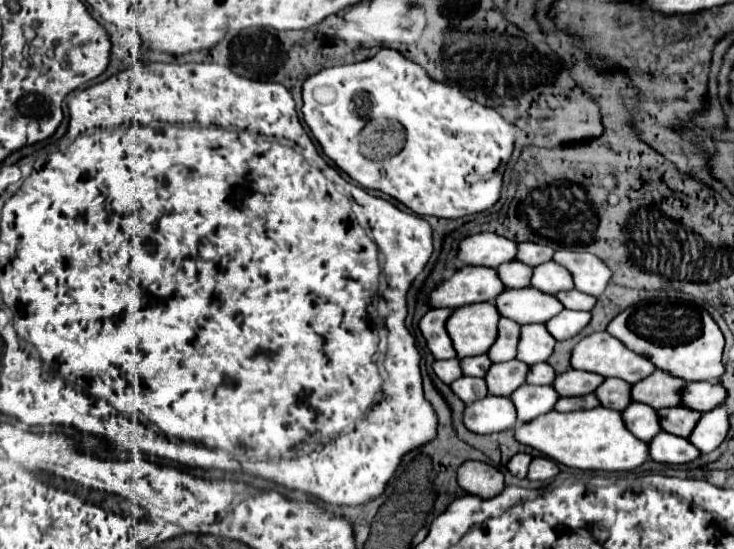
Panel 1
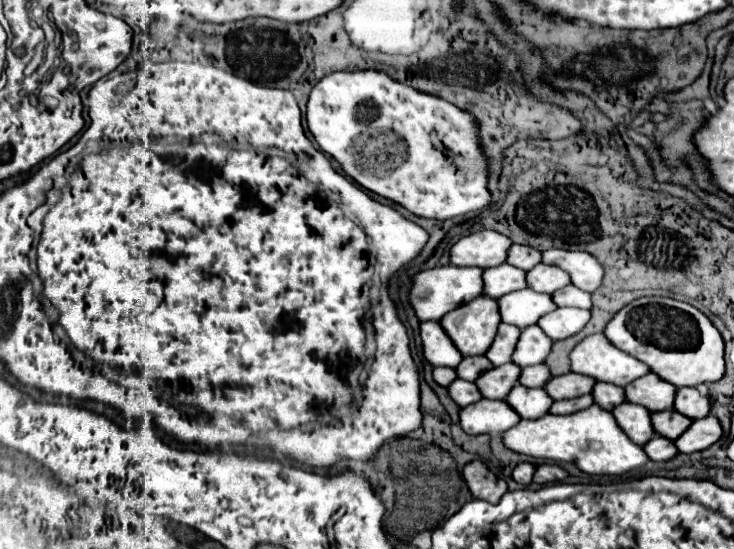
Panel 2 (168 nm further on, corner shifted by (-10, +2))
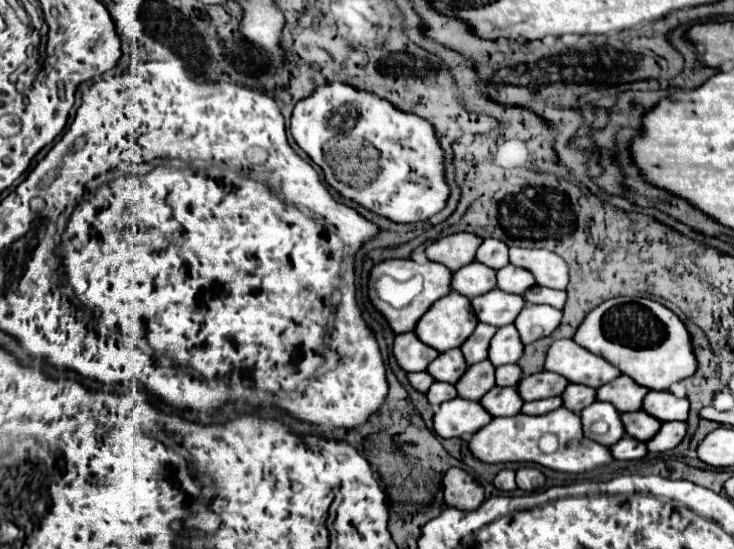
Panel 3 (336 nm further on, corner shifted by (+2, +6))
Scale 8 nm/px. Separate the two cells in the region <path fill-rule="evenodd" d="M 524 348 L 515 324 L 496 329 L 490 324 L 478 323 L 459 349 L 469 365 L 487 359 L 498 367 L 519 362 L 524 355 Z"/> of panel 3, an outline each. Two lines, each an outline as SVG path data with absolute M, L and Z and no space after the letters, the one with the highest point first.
M477 324L472 335L459 348L466 363L477 364L477 362L488 358L488 349L490 349L491 340L496 331L497 329L490 324Z
M507 324L497 329L492 337L488 358L494 366L515 364L524 355L525 344L520 338L520 333L515 324Z

